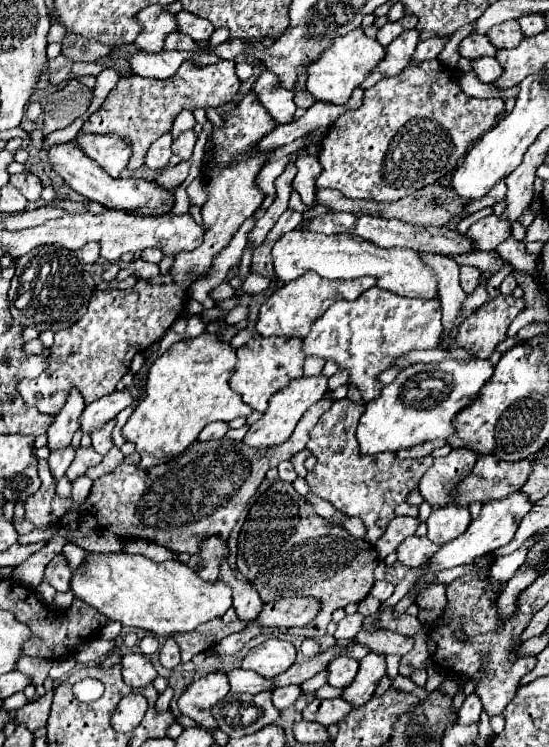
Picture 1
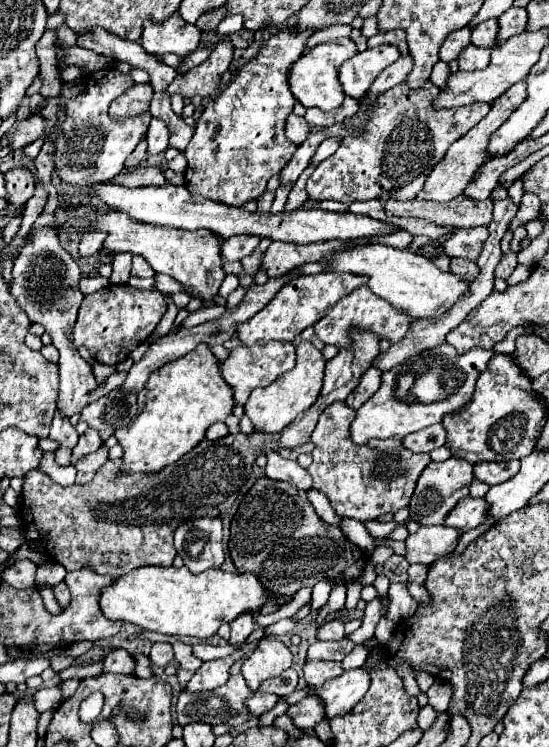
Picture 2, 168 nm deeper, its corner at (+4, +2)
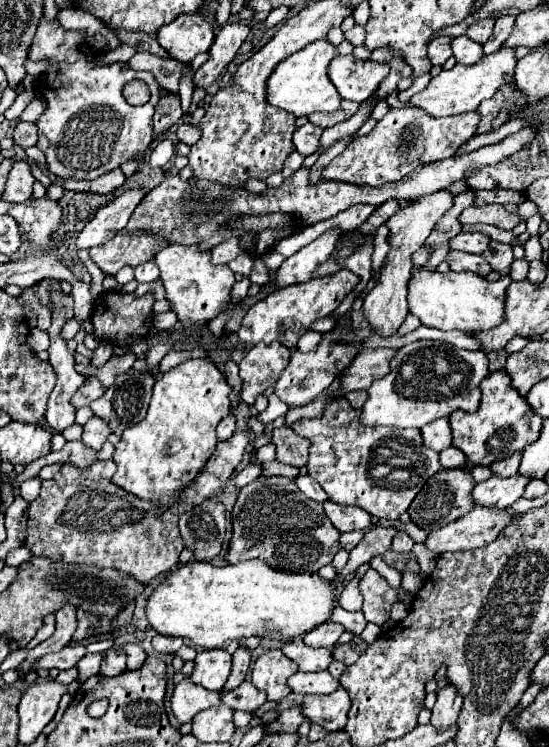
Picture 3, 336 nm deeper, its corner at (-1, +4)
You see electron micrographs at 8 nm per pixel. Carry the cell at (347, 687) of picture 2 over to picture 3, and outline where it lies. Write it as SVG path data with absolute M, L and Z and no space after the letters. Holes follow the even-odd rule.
M344 687L330 695L304 695L302 715L312 723L318 723L326 731L340 731L346 727L350 711L350 697Z

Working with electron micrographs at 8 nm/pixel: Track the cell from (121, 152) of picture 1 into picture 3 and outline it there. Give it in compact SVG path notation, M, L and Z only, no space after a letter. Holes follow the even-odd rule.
M40 17L36 35L32 39L32 45L28 49L28 59L32 61L46 61L48 69L38 75L36 79L36 93L44 99L46 107L44 113L38 117L38 149L46 155L48 171L62 179L96 179L116 167L120 167L124 161L128 161L132 155L144 151L152 143L154 125L152 115L154 107L160 99L160 85L148 71L134 71L128 63L112 63L112 65L98 65L96 59L100 57L98 51L94 51L88 43L82 31L68 31L64 29L58 19L46 19ZM142 79L152 91L152 97L146 105L132 107L122 97L122 87L132 81Z

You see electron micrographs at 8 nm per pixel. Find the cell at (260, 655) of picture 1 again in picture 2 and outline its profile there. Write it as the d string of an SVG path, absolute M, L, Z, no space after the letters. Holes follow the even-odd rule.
M263 637L259 641L259 645L253 649L253 653L243 661L241 673L247 681L247 685L257 691L259 683L263 679L271 679L281 675L285 669L291 667L291 651L289 647L279 641L279 639L271 639L271 637Z

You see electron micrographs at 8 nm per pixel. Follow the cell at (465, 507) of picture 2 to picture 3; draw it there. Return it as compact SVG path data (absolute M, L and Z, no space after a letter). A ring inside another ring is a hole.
M492 475L488 481L482 481L474 487L472 497L476 505L492 505L492 507L510 507L516 499L522 497L524 487L528 485L530 475L514 475L514 477L498 477Z

